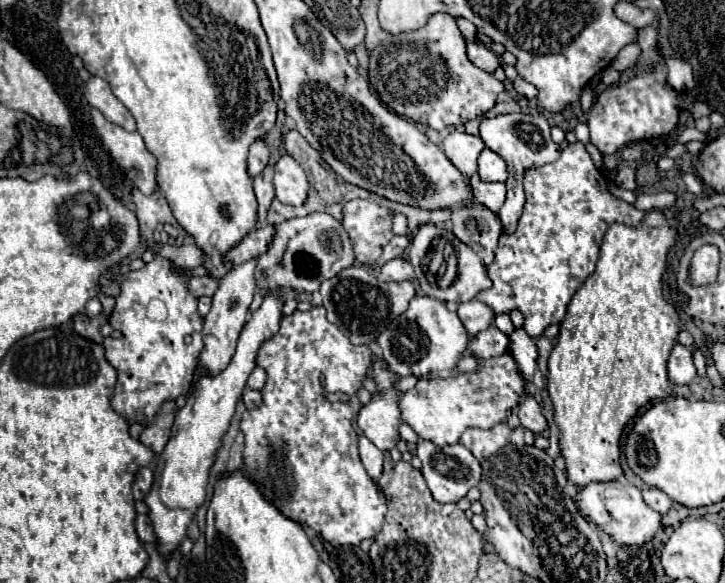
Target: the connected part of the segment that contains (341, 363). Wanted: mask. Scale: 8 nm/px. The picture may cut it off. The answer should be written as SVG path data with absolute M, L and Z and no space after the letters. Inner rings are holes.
M313 307L305 313L295 311L281 319L279 331L261 343L257 351L257 365L267 371L267 383L263 387L263 405L243 413L241 431L245 435L243 471L259 485L269 501L273 501L283 515L293 521L307 523L333 547L359 545L363 539L371 539L383 527L387 511L383 493L369 479L357 451L357 433L353 419L357 417L361 403L357 389L367 375L373 361L373 353L367 345L353 345L335 325L325 317L325 307ZM323 393L345 393L349 401L329 401Z

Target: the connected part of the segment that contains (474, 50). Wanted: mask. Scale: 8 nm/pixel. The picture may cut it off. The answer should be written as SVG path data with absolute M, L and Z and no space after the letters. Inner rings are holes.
M467 41L467 57L473 65L487 73L493 73L499 67L499 59L493 55L493 51L479 41Z

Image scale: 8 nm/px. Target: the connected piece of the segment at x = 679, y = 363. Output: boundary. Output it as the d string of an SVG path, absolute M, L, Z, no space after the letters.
M677 343L667 359L667 371L669 371L669 381L673 385L687 385L693 381L693 377L697 375L695 365L693 365L693 355L691 351Z

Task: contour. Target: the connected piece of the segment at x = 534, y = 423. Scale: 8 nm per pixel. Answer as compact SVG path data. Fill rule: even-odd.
M527 395L519 403L519 421L521 421L521 425L525 429L533 431L535 435L539 435L539 433L543 433L547 429L547 419L543 415L543 409L531 395Z

